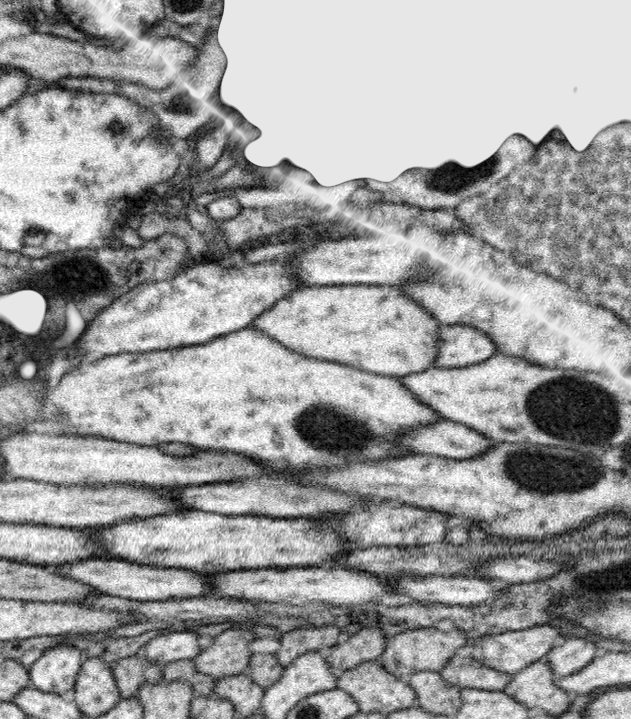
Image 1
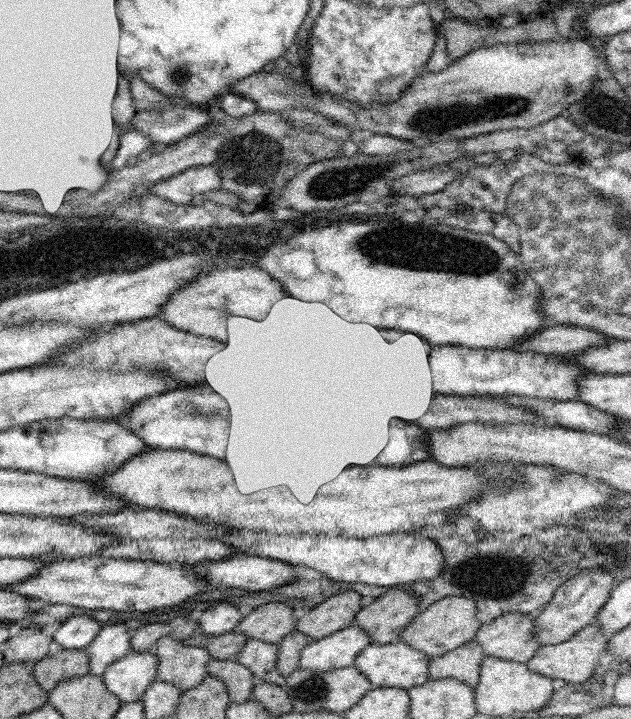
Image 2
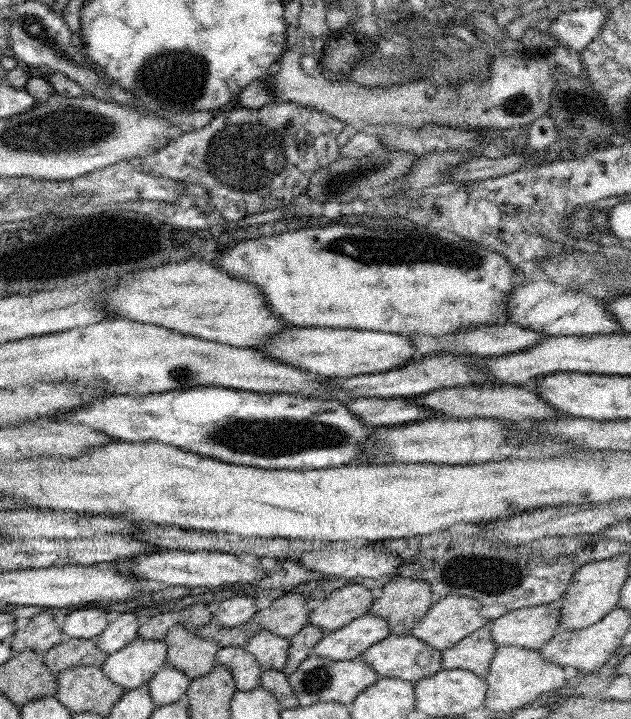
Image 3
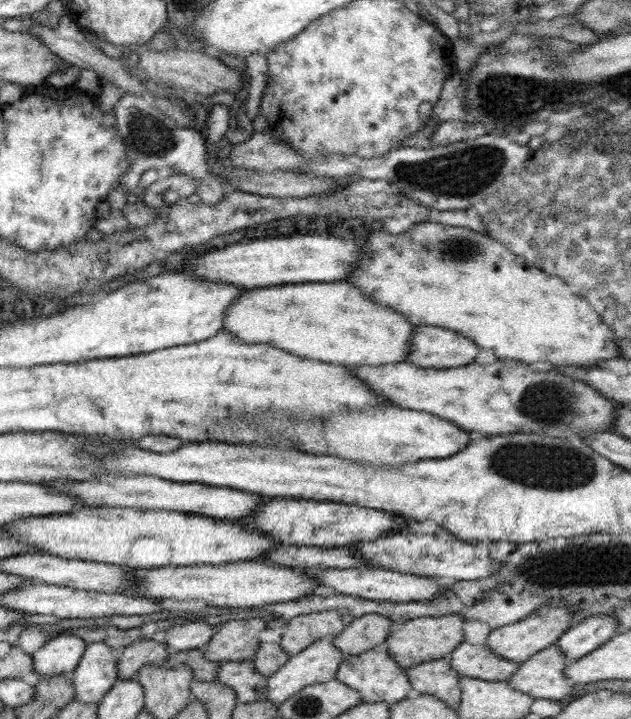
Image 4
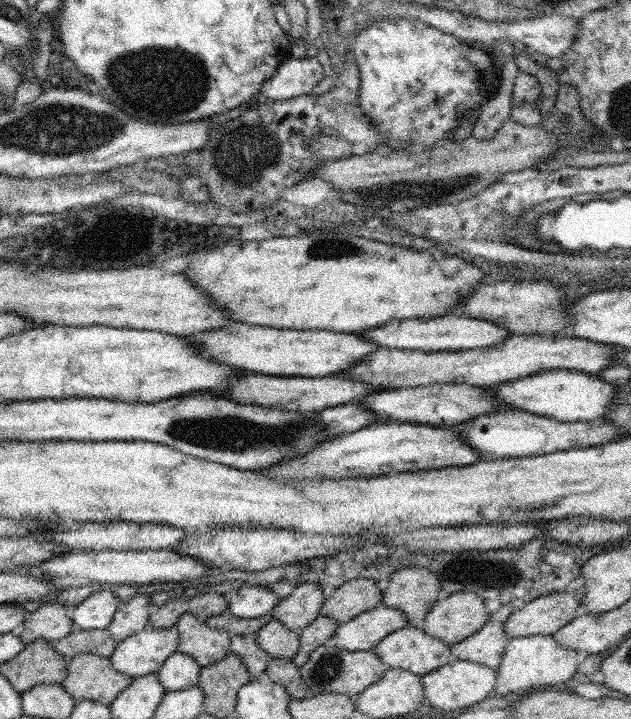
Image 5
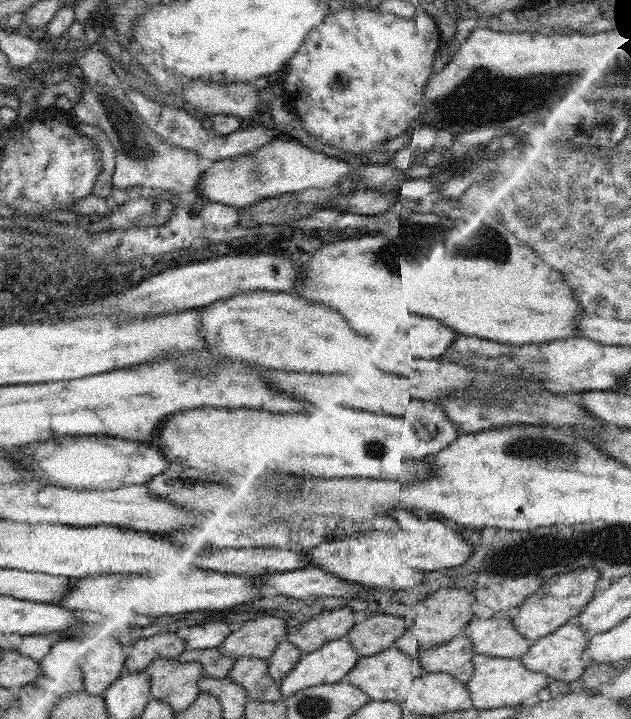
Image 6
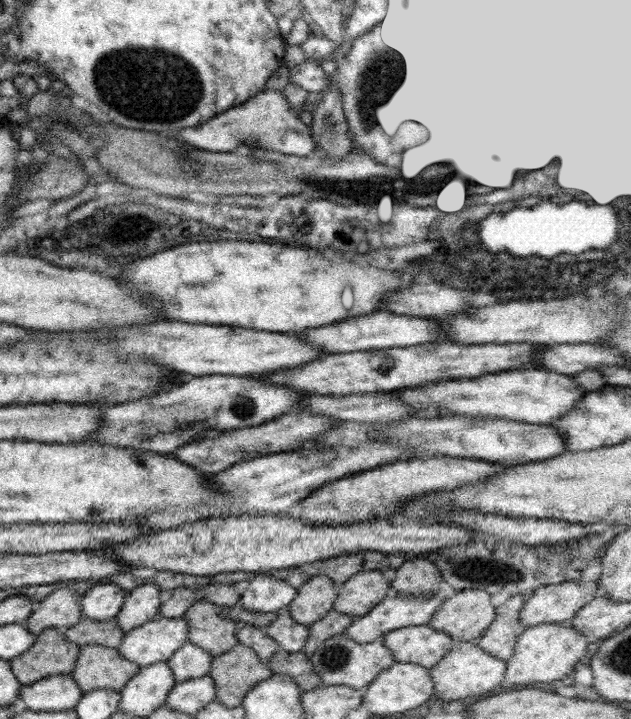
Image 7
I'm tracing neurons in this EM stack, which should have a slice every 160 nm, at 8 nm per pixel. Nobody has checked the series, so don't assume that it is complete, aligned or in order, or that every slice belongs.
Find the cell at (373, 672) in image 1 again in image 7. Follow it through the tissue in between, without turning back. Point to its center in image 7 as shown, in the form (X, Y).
(421, 645)

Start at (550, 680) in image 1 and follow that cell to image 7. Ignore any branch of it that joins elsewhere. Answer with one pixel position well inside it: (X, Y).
(599, 619)

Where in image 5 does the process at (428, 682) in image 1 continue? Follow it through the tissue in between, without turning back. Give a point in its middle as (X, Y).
(487, 647)

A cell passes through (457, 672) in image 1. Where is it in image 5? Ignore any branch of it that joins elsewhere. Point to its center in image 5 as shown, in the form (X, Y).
(544, 616)

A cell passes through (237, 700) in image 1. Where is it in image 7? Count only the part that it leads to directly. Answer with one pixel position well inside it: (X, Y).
(291, 637)

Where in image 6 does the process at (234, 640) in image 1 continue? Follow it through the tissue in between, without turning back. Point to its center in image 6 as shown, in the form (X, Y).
(259, 639)

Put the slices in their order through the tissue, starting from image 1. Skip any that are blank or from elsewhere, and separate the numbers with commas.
1, 4, 6, 2, 3, 5, 7

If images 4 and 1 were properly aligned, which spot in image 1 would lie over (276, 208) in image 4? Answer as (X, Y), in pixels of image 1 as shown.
(280, 211)

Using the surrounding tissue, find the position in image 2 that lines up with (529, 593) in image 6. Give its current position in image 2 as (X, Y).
(526, 606)

